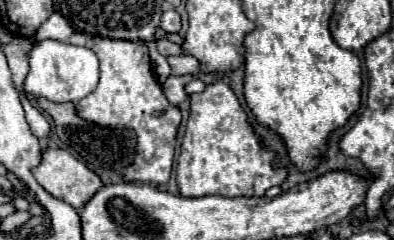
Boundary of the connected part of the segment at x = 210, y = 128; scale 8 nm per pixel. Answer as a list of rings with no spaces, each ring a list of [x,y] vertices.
[[[223,80],[211,82],[199,94],[191,94],[189,102],[191,102],[191,114],[189,114],[185,136],[181,142],[181,156],[177,160],[177,188],[183,196],[187,198],[199,198],[199,196],[209,196],[209,194],[229,196],[229,198],[263,196],[267,188],[279,186],[287,178],[287,170],[283,168],[273,170],[271,162],[275,156],[261,148],[255,132],[251,130],[247,122],[245,110],[241,108],[237,96],[231,92],[231,88]]]

